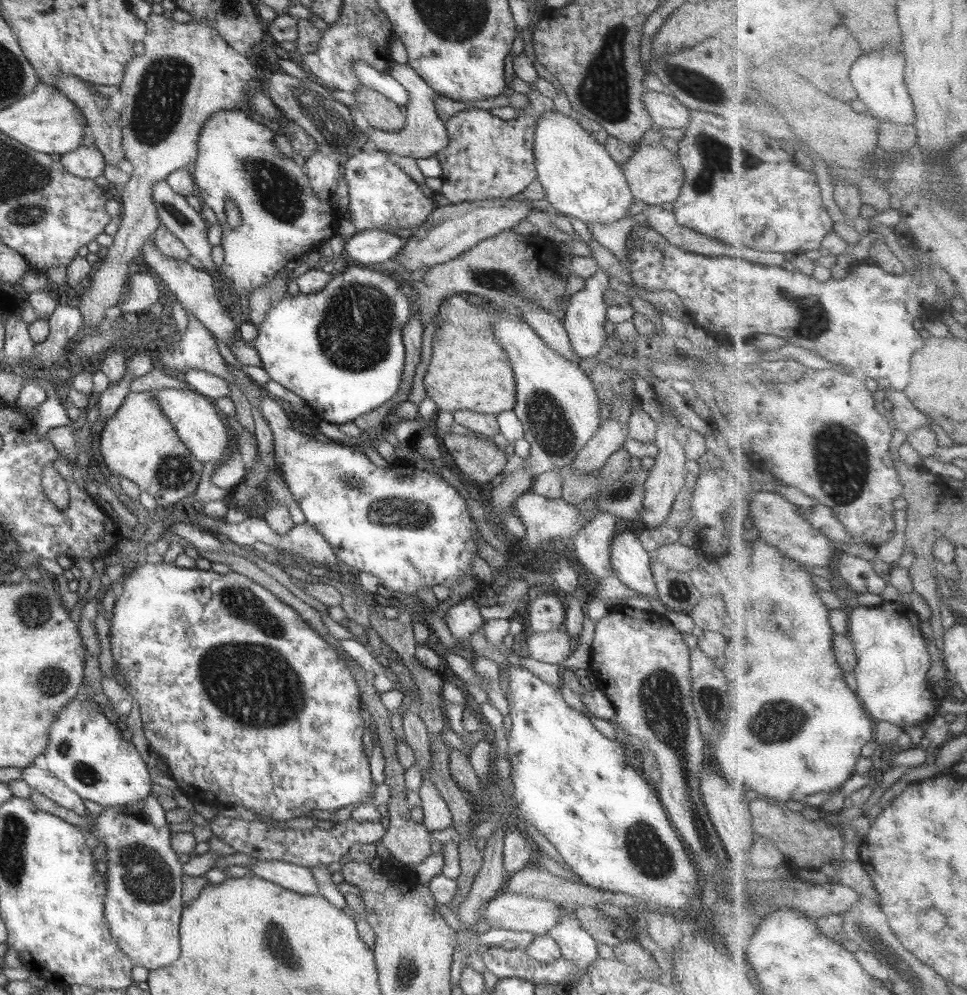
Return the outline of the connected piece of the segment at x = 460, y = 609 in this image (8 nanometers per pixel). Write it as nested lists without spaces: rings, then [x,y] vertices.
[[[465,598],[446,610],[444,620],[456,638],[457,645],[466,646],[470,636],[484,626],[485,619],[480,615],[480,606],[473,598]]]

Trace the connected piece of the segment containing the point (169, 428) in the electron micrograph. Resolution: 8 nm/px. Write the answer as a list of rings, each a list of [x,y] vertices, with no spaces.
[[[130,391],[122,406],[106,420],[100,434],[100,451],[106,470],[132,480],[141,492],[151,494],[161,513],[166,513],[179,500],[194,494],[201,481],[203,464],[180,440],[174,425],[154,399],[154,392]]]

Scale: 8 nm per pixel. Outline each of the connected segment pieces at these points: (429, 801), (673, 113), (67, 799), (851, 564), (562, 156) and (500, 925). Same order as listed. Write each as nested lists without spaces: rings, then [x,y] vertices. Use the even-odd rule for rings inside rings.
[[[423,778],[418,793],[422,801],[421,807],[424,809],[422,825],[428,831],[436,832],[453,827],[452,812],[448,809],[448,803],[440,796],[430,779]]]
[[[646,89],[642,102],[655,127],[683,130],[690,122],[690,109],[668,91],[662,93]]]
[[[33,764],[30,767],[20,769],[22,769],[22,779],[32,787],[32,790],[43,794],[76,815],[90,814],[84,805],[84,799],[78,796],[72,788],[68,788],[54,772],[38,768]]]
[[[840,552],[836,559],[838,574],[858,593],[884,594],[889,578],[876,573],[873,561]]]
[[[557,109],[546,112],[538,118],[534,126],[534,162],[537,179],[541,182],[546,194],[544,200],[550,202],[562,215],[572,216],[582,223],[608,225],[623,220],[634,202],[630,185],[622,173],[620,165],[610,156],[610,153],[599,144],[576,121],[575,116],[570,117]]]
[[[501,892],[490,902],[484,904],[480,921],[486,922],[490,928],[506,929],[518,932],[532,932],[532,934],[547,934],[554,924],[560,920],[560,909],[555,902],[534,898],[532,896],[518,895],[516,893]]]

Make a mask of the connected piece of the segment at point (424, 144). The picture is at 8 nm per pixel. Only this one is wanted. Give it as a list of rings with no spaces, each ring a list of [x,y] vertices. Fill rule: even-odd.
[[[392,61],[390,70],[392,78],[402,84],[406,91],[410,93],[410,100],[406,102],[406,126],[400,132],[386,132],[377,128],[368,127],[366,138],[374,142],[374,146],[379,151],[396,154],[399,156],[410,156],[410,158],[430,158],[435,156],[440,149],[446,148],[448,144],[448,131],[446,131],[445,122],[443,122],[436,113],[435,99],[440,92],[435,91],[419,74],[408,64],[398,64]]]

